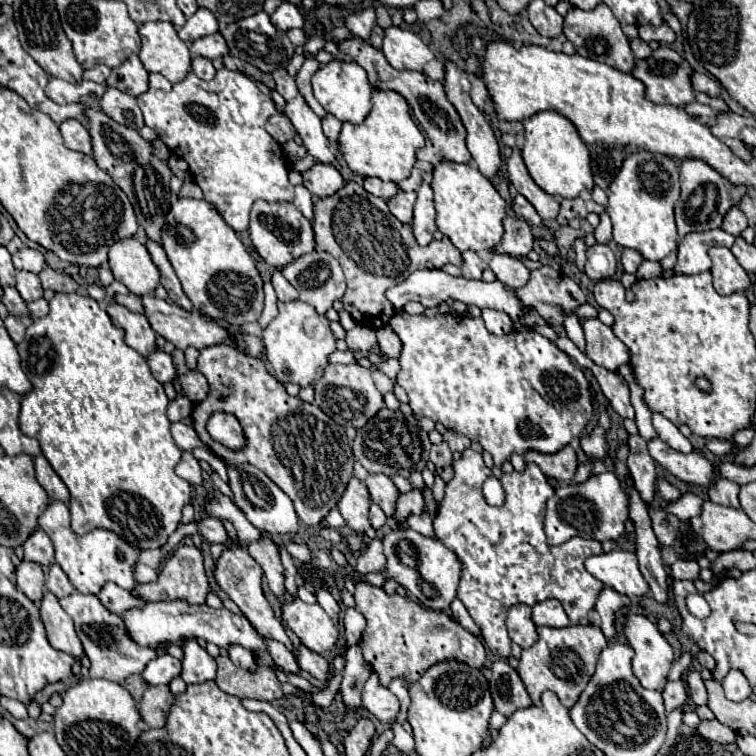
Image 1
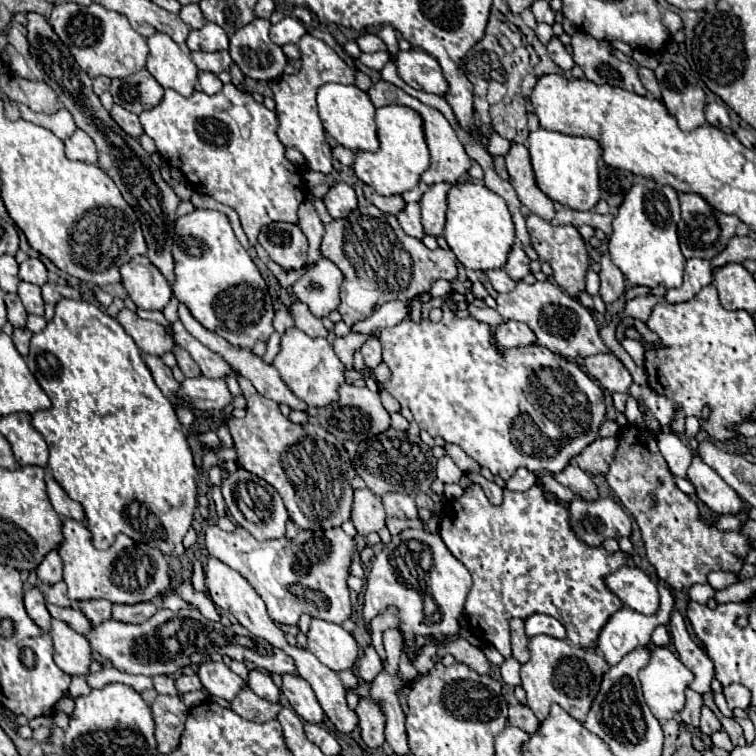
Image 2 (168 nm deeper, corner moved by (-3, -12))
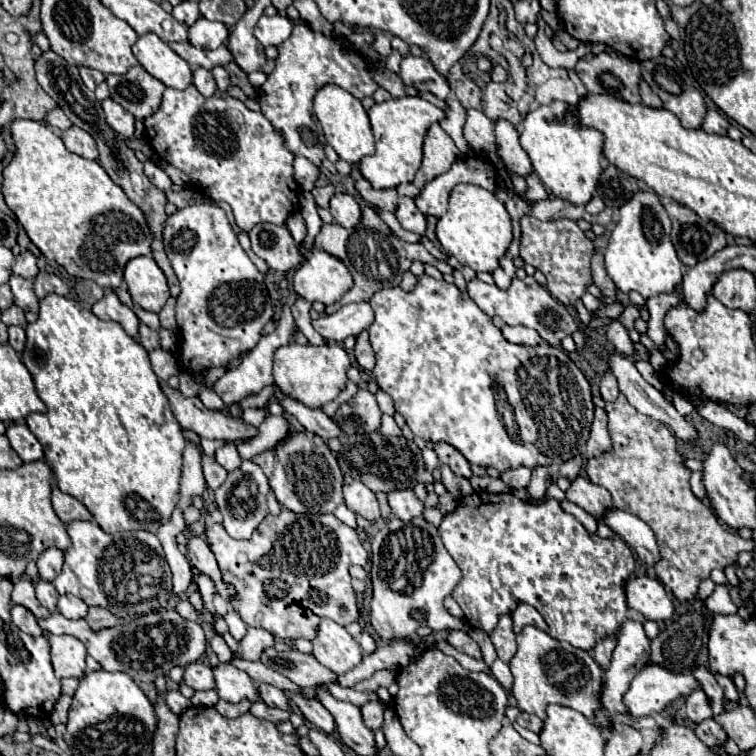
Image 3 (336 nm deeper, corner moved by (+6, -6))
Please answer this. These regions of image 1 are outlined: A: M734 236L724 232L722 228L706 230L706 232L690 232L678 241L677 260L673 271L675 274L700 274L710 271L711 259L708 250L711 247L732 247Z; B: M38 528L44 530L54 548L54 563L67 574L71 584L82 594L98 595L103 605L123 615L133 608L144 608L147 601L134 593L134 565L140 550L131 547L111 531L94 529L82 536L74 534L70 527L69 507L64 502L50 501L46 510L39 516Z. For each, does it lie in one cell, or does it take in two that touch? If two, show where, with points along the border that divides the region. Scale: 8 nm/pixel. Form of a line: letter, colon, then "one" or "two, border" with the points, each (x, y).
A: one
B: two, border (133, 589), (121, 587), (117, 583), (108, 581), (100, 589), (98, 595)

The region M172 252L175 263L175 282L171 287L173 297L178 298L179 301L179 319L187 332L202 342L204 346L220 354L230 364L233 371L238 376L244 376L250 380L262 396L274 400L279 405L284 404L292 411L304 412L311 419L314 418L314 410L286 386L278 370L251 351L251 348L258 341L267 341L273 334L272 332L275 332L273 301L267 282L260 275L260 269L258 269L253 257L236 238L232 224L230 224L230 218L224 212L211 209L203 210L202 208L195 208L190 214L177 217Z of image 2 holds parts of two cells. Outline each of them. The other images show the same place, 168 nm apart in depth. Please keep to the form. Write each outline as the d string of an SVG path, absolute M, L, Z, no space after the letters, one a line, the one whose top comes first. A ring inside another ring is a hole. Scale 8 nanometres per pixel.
M195 208L190 214L177 217L172 252L175 263L175 282L171 285L173 297L178 298L179 303L184 304L190 315L207 331L214 332L231 344L231 347L239 350L251 349L258 341L267 341L272 332L275 332L273 301L267 282L260 275L260 269L251 254L236 238L230 218L224 212Z
M179 303L178 315L182 325L185 326L189 334L192 334L194 338L198 339L202 344L204 344L204 346L210 348L210 350L220 354L220 356L230 364L230 367L233 368L233 371L237 373L238 376L244 376L244 378L252 382L258 393L270 400L274 400L274 402L279 405L284 404L288 406L292 411L304 412L311 419L314 418L314 410L310 408L309 404L300 400L300 398L298 398L298 396L296 396L296 394L286 386L282 377L280 377L280 373L278 373L278 370L276 370L273 365L267 364L262 357L254 355L251 349L239 350L233 348L225 339L219 338L219 336L215 335L214 332L207 331L207 328L202 327L202 324L199 324L198 320L195 320L194 316L190 315L190 311L182 303Z

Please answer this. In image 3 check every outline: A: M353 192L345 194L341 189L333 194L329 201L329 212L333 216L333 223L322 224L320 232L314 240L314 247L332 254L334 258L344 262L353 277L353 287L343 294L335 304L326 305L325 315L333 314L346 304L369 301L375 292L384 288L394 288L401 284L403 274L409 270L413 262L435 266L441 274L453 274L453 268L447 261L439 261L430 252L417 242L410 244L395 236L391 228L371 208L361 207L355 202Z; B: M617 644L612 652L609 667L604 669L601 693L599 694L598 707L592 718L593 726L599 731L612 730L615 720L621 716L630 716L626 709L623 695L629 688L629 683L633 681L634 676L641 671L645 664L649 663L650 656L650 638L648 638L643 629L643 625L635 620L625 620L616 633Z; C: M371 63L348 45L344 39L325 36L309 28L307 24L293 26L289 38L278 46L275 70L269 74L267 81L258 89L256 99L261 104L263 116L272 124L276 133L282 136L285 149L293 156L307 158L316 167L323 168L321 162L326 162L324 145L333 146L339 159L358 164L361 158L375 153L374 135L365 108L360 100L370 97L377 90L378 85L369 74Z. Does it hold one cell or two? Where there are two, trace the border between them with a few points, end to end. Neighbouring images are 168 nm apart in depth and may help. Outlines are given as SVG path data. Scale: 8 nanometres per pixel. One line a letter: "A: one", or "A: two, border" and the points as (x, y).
A: two, border (362, 207), (359, 220), (351, 228), (346, 228), (333, 221)
B: one
C: two, border (359, 100), (344, 87), (332, 82), (325, 83), (314, 94), (313, 115), (326, 142)

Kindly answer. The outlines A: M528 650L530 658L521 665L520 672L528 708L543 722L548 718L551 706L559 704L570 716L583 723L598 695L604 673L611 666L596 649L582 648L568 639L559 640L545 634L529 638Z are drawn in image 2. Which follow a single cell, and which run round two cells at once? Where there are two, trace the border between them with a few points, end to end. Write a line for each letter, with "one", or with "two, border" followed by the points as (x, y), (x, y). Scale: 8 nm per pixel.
A: one

